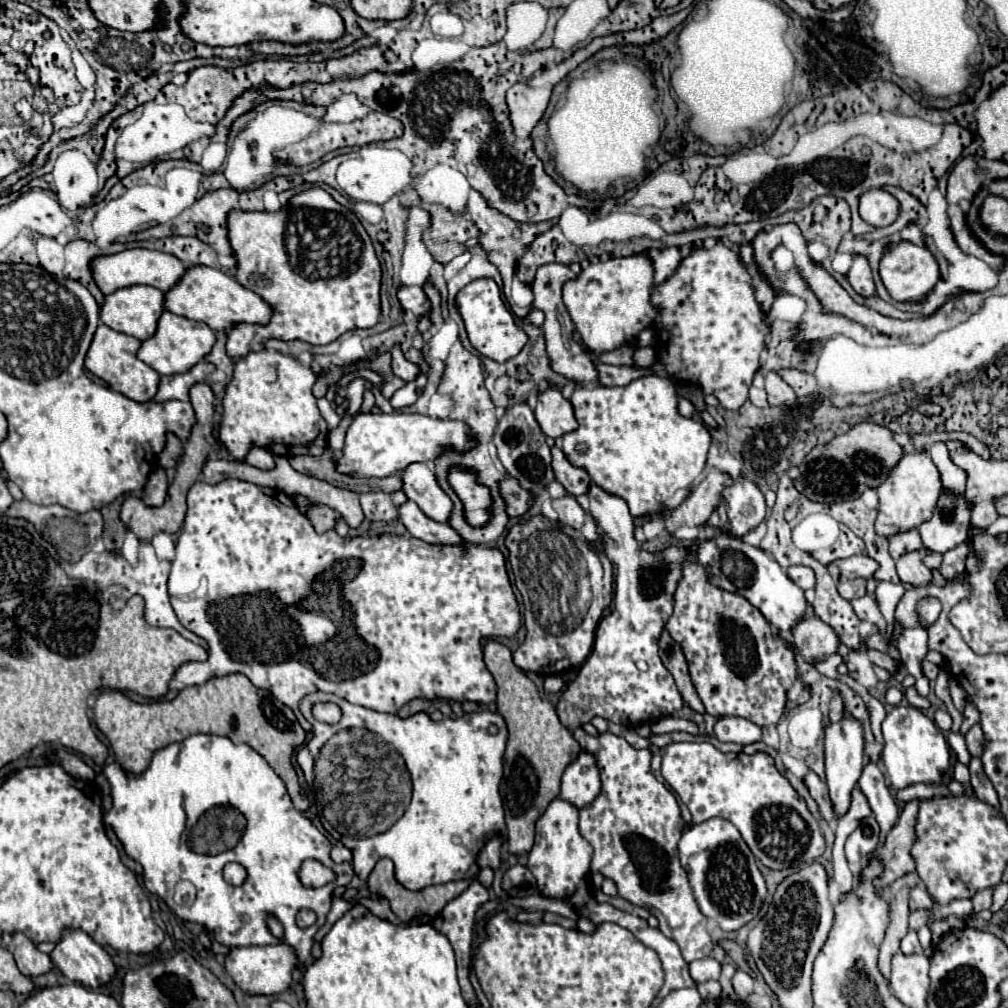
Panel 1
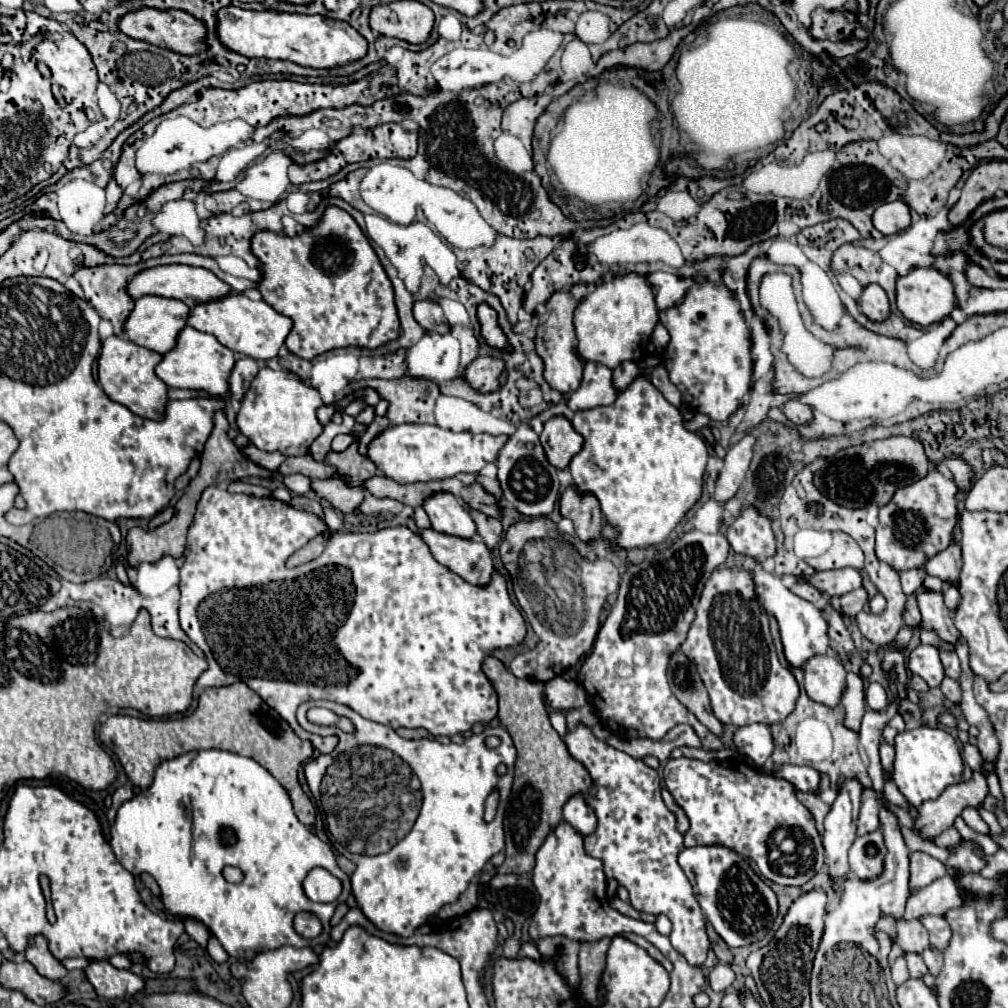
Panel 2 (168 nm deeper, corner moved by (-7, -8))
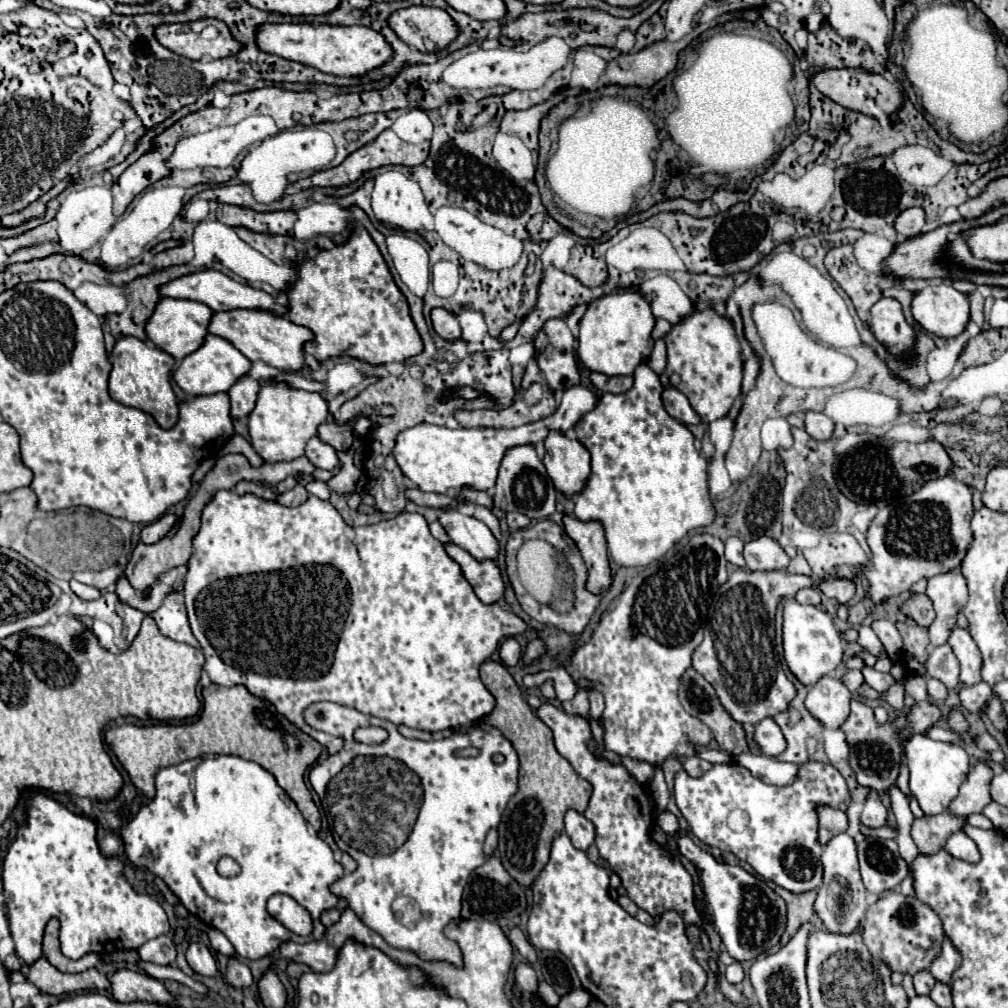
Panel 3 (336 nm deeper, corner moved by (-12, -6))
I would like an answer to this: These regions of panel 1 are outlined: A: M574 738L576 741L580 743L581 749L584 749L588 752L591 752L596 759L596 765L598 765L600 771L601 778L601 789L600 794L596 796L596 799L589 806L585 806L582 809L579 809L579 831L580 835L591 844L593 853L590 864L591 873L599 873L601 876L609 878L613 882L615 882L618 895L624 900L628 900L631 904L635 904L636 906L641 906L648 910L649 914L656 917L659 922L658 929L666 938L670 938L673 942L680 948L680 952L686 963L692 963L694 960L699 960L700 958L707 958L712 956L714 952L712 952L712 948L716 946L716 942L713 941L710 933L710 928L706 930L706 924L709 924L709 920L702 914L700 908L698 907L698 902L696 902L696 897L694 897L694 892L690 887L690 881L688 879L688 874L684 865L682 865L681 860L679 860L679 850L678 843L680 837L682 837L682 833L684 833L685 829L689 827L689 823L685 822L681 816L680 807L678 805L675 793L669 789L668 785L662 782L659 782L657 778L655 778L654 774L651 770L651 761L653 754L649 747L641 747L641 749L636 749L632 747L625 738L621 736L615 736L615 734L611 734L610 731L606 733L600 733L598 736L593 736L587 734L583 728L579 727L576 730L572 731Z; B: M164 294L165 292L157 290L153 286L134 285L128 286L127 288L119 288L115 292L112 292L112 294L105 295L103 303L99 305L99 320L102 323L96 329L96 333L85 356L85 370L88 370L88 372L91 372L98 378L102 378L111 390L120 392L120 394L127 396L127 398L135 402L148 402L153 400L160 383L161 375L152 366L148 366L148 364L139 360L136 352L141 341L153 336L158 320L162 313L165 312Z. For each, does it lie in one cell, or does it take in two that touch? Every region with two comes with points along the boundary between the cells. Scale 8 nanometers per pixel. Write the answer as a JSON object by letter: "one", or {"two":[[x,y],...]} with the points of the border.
{"A":"one","B":{"two":[[102,323],[122,332],[141,340]]}}

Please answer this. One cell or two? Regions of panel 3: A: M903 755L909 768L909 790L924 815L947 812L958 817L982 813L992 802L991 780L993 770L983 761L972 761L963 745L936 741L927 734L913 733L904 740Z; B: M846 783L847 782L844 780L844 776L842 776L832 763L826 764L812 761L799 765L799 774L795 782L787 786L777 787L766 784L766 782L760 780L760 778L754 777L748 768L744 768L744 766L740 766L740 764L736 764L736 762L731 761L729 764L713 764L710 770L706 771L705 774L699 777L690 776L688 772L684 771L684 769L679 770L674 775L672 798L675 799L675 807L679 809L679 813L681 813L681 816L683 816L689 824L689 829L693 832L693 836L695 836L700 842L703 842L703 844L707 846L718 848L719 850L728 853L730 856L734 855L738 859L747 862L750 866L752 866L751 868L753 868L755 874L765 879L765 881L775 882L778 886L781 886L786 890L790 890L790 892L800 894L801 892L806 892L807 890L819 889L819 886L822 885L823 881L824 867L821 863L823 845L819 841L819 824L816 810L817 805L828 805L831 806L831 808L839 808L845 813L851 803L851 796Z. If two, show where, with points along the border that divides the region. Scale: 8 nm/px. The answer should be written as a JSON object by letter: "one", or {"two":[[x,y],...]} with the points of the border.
{"A":{"two":[[972,763],[965,780],[958,788],[957,794],[947,805],[947,810]]},"B":"one"}

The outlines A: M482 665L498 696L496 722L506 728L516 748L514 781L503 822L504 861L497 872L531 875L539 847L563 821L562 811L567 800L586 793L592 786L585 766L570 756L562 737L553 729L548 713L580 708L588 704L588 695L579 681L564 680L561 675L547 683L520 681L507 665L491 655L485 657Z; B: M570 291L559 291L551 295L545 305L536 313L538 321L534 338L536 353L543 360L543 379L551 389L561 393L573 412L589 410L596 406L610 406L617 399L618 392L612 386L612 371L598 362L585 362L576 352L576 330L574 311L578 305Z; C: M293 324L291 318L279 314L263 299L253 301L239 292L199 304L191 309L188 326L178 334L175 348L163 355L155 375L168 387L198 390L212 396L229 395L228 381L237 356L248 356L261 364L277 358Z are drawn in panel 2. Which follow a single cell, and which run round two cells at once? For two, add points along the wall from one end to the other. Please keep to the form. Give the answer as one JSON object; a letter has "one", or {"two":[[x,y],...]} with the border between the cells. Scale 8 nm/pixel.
{"A":{"two":[[544,683],[543,702],[549,710]]},"B":{"two":[[585,362],[578,386],[565,397]]},"C":{"two":[[188,325],[214,335],[237,355]]}}

